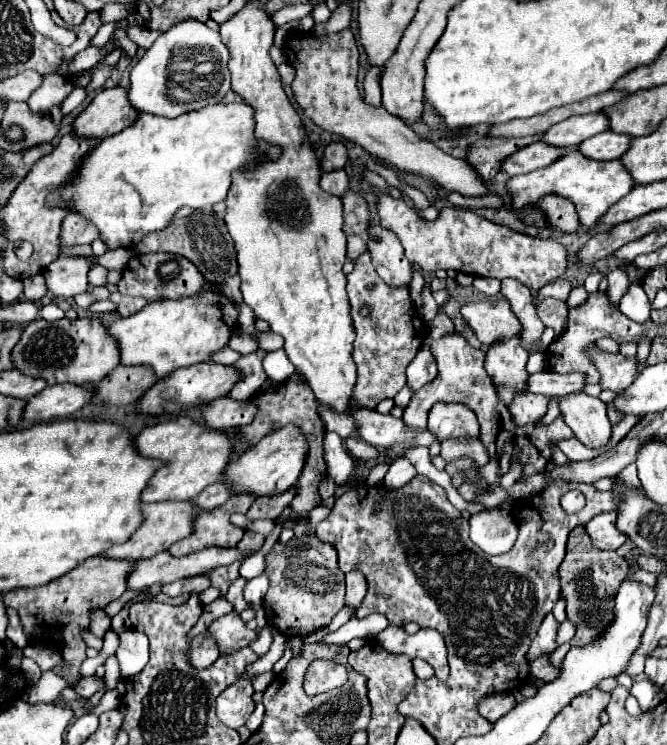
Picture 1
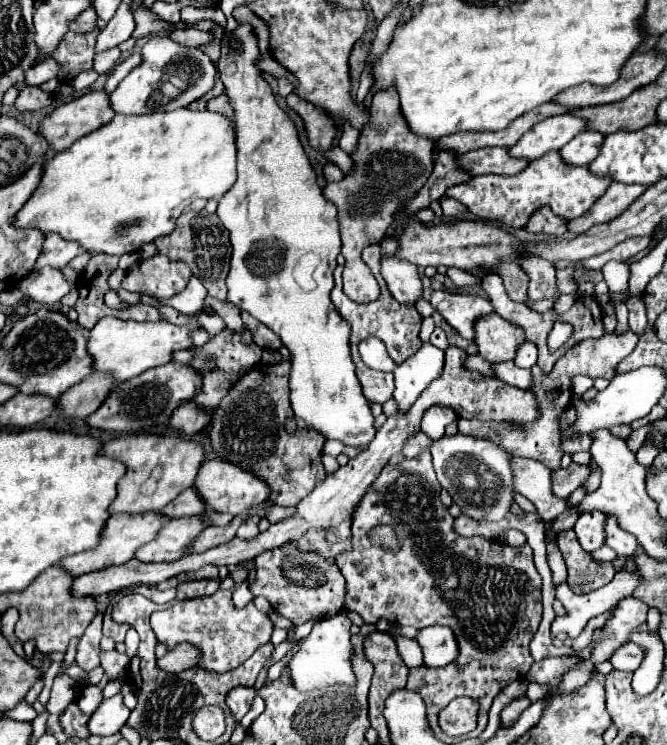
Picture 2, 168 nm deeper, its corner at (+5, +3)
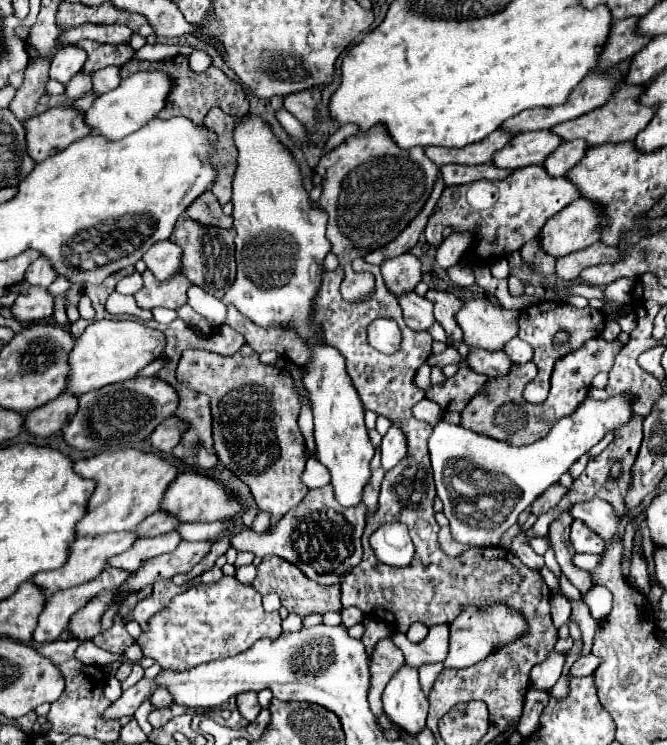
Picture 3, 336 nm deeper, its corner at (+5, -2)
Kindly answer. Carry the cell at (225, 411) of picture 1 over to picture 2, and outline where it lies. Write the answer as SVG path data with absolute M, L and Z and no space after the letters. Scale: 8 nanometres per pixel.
M191 401L177 407L169 421L171 429L175 429L181 435L195 435L209 423L211 423L211 417L207 415L207 411L195 407L195 403L191 403Z

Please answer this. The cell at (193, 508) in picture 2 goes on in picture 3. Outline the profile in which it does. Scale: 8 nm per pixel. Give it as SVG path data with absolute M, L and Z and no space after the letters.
M163 510L147 516L143 520L143 524L139 524L137 528L137 534L139 538L147 538L147 536L159 536L159 534L165 534L165 532L171 532L179 526L181 522L175 520L175 516L167 516Z

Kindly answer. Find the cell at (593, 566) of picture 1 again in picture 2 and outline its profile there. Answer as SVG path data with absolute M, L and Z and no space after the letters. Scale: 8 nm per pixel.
M573 529L561 531L557 535L557 543L567 563L567 571L569 571L567 583L573 591L587 593L607 585L613 579L615 575L613 565L595 561L587 551L583 551L583 547L579 547L579 541L575 539Z

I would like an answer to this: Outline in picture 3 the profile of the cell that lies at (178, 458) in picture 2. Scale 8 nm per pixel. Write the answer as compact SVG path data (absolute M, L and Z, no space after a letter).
M137 448L125 450L107 450L93 458L75 462L75 472L83 478L97 480L97 488L89 498L87 516L77 524L79 536L97 536L107 532L135 530L143 518L155 514L161 508L163 492L169 488L171 480L179 474L177 466L171 460L165 460L161 454L143 452Z

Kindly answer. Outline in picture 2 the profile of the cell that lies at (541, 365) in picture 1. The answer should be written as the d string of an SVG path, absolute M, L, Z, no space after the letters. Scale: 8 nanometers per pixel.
M525 341L519 349L517 349L517 355L515 355L515 363L519 367L527 367L531 369L535 363L537 363L537 347L529 341Z

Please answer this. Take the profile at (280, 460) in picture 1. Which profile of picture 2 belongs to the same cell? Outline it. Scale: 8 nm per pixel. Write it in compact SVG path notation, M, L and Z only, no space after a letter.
M211 459L211 461L203 461L193 487L197 489L201 501L205 503L205 507L219 511L219 513L231 513L231 515L239 515L245 509L259 505L263 501L267 501L267 485L261 479L255 479L251 473L239 471L239 467L221 461L221 459Z

